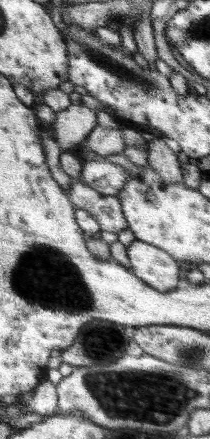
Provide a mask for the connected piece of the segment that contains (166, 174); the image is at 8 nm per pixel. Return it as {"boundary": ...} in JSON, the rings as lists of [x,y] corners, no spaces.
{"boundary":[[[161,137],[147,142],[147,161],[166,183],[182,183],[183,174],[176,153],[168,148]]]}

